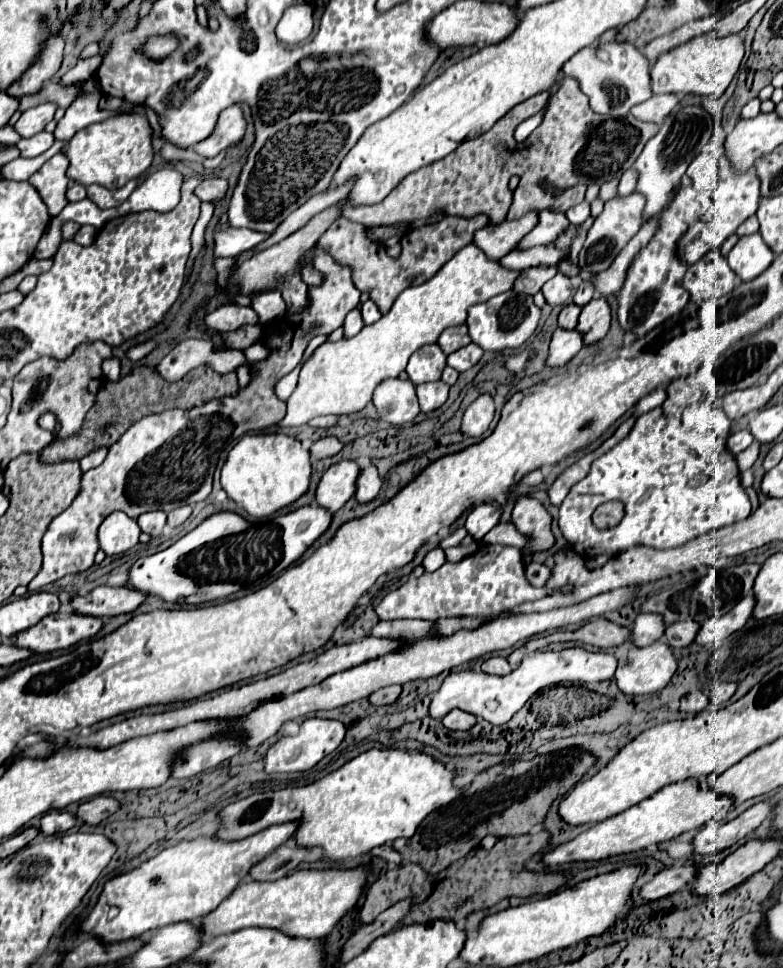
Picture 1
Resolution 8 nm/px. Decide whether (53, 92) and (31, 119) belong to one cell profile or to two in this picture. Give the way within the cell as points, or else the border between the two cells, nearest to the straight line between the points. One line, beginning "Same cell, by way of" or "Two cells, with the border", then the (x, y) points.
Two cells, with the border (23, 112), (27, 109), (31, 109), (31, 107), (51, 102), (57, 106), (57, 110), (54, 114), (54, 119)

